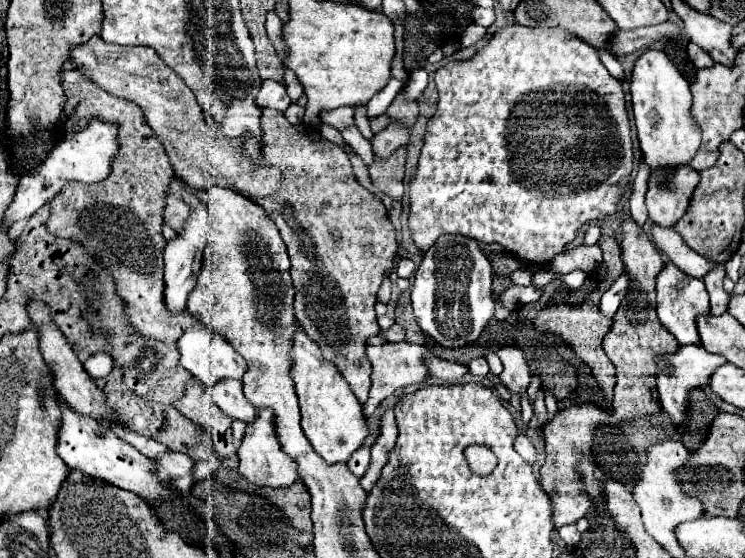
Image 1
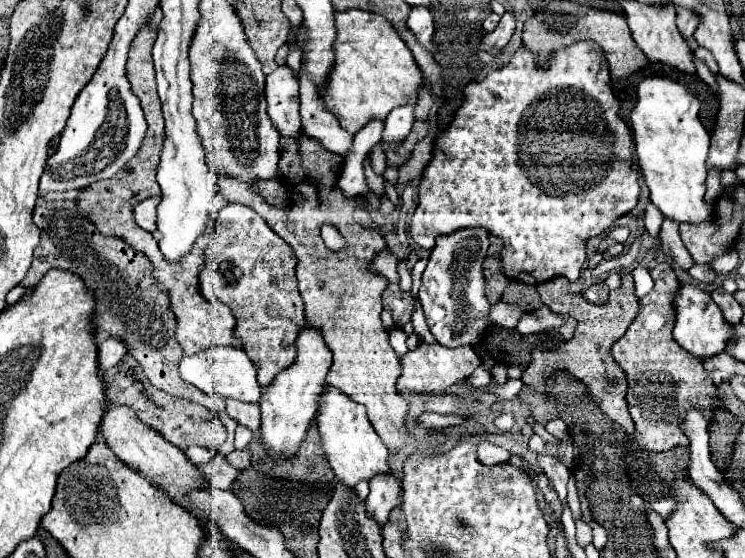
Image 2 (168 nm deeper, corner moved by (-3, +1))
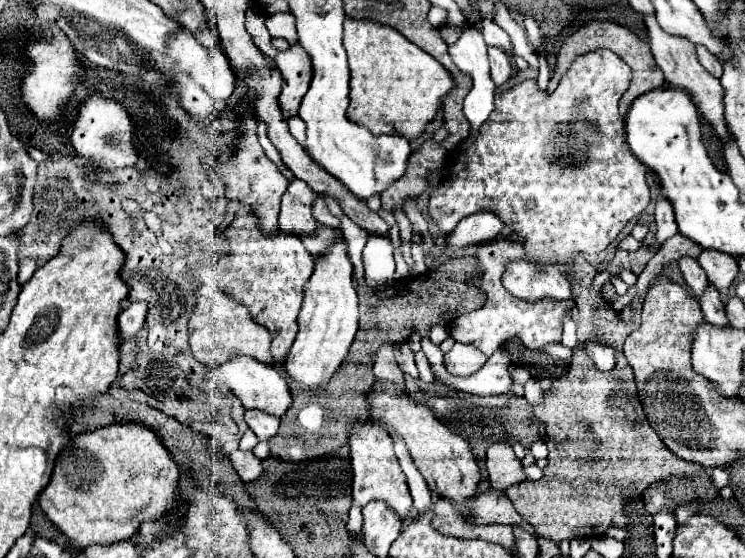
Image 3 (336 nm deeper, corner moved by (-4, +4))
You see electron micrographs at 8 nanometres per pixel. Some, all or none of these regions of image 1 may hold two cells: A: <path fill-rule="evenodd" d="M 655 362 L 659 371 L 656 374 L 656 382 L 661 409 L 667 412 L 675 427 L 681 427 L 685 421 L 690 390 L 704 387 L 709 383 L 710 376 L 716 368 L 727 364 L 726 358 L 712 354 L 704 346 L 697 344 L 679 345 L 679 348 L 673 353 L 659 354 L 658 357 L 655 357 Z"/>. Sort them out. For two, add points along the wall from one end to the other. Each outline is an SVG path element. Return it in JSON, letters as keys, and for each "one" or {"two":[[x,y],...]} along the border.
{"A":"one"}

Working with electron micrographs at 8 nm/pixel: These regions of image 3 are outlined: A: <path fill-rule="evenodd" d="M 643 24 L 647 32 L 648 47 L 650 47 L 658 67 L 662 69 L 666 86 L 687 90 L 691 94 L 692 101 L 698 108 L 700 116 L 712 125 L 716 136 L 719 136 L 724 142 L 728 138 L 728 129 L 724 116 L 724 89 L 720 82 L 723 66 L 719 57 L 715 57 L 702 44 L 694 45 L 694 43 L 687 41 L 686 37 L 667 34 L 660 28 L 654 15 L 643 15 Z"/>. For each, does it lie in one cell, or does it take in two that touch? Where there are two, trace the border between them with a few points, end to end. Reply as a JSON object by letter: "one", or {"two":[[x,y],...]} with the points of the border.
{"A":{"two":[[696,45],[694,52],[697,55],[698,61],[707,71],[719,79]]}}

